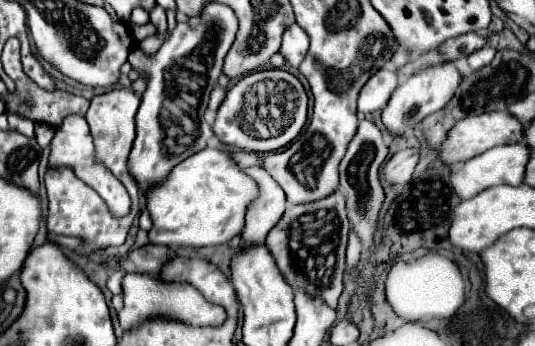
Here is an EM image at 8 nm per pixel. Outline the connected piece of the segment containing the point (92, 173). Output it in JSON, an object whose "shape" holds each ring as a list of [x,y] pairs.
{"shape":[[[69,115],[65,117],[65,121],[55,129],[55,137],[51,141],[51,151],[49,151],[49,169],[57,169],[57,167],[71,167],[75,171],[75,175],[85,181],[89,187],[93,187],[100,197],[107,203],[109,210],[116,217],[125,216],[129,211],[129,195],[123,187],[121,181],[117,181],[117,177],[107,171],[107,167],[103,163],[99,163],[95,159],[95,147],[93,147],[93,137],[89,133],[89,125],[85,123],[85,119],[81,115]]]}

